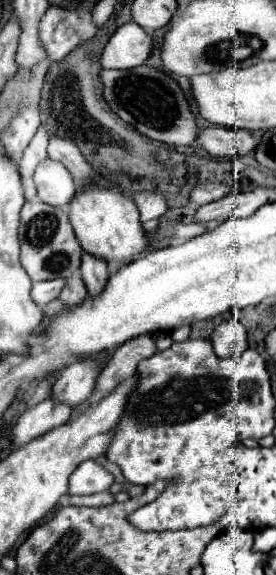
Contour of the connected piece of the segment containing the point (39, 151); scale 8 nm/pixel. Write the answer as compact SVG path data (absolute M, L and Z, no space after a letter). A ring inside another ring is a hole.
M39 126L37 134L33 136L33 140L29 142L29 146L25 148L25 152L19 160L19 172L21 172L21 178L23 178L27 200L35 200L35 196L37 196L31 176L33 176L33 170L37 168L37 164L47 158L47 142L49 142L49 134L43 126Z

